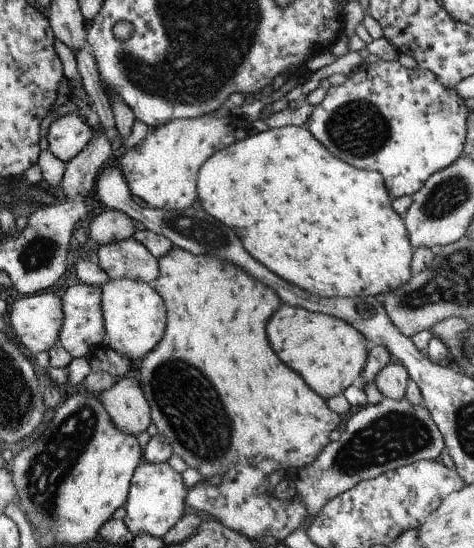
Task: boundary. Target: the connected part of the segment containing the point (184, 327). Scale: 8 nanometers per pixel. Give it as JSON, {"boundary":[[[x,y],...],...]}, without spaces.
{"boundary":[[[174,246],[169,252],[165,253],[165,256],[158,259],[158,265],[159,276],[154,281],[153,287],[165,303],[167,328],[165,328],[161,342],[142,361],[136,362],[137,365],[135,366],[141,387],[145,392],[145,400],[148,400],[151,408],[152,422],[157,427],[158,434],[165,436],[164,439],[173,446],[173,452],[177,456],[181,456],[189,468],[195,468],[201,473],[202,481],[208,481],[217,474],[223,475],[239,464],[249,464],[249,466],[261,468],[267,476],[285,470],[289,478],[295,481],[299,468],[311,464],[321,454],[321,450],[330,442],[329,434],[335,429],[342,429],[344,420],[342,416],[335,414],[327,406],[327,401],[324,398],[321,398],[310,386],[307,386],[301,380],[301,376],[297,376],[291,368],[287,368],[277,358],[277,354],[271,350],[271,346],[267,342],[267,334],[265,334],[265,324],[271,318],[271,314],[281,306],[279,296],[271,288],[263,286],[261,282],[255,282],[241,268],[237,268],[233,264],[227,266],[225,260],[215,258],[211,254],[193,254]]]}

